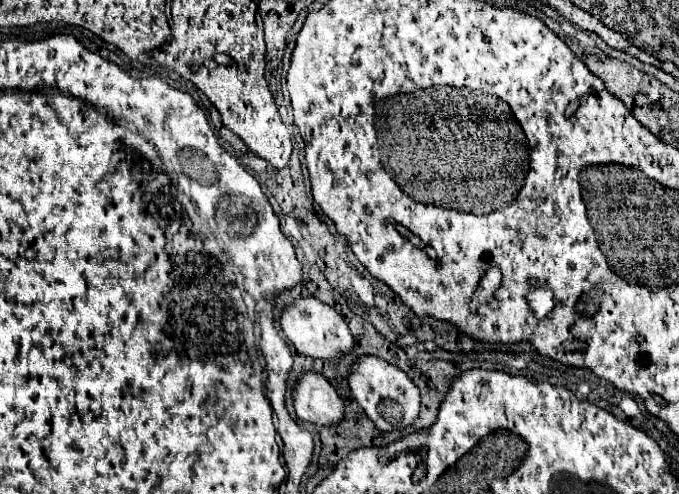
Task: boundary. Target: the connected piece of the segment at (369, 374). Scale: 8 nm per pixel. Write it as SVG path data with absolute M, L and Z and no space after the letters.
M357 356L349 368L349 390L379 430L403 430L419 414L419 390L403 370L379 356Z

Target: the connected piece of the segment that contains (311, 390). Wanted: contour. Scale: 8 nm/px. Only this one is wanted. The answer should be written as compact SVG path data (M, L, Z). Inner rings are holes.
M313 370L303 372L303 376L295 382L293 406L299 420L315 426L337 424L343 416L343 402L335 388L323 374Z

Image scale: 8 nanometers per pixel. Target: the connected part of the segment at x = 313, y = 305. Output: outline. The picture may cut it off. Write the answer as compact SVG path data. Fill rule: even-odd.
M307 296L307 298L297 298L293 304L287 304L281 312L279 324L285 332L285 336L291 340L291 344L295 346L295 350L299 354L311 356L311 358L325 358L325 360L335 360L343 354L347 354L355 340L345 324L345 320L327 304L323 304L321 300Z

